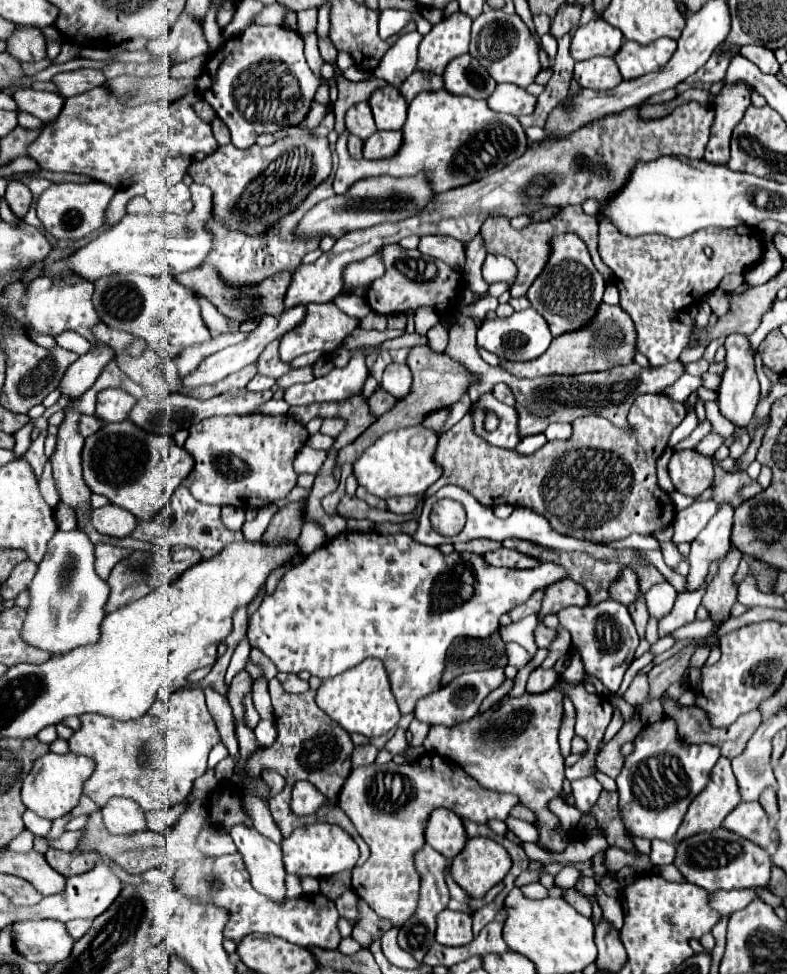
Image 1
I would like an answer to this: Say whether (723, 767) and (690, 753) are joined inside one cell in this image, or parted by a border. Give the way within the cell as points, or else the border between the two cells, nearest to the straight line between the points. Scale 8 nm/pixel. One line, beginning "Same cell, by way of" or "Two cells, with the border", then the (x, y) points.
Two cells, with the border (676, 834), (691, 802), (711, 781), (711, 772), (720, 756)

